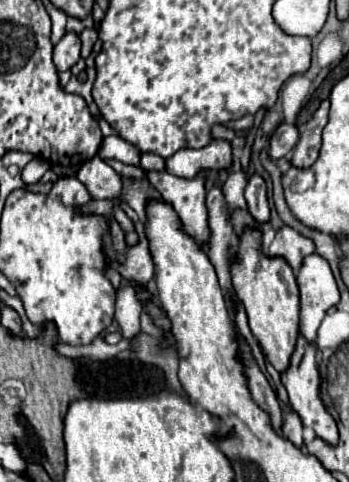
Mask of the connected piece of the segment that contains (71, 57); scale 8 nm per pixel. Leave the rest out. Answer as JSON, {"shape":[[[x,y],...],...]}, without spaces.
{"shape":[[[66,34],[56,46],[54,46],[54,64],[58,72],[70,70],[80,60],[80,38],[76,34]]]}

